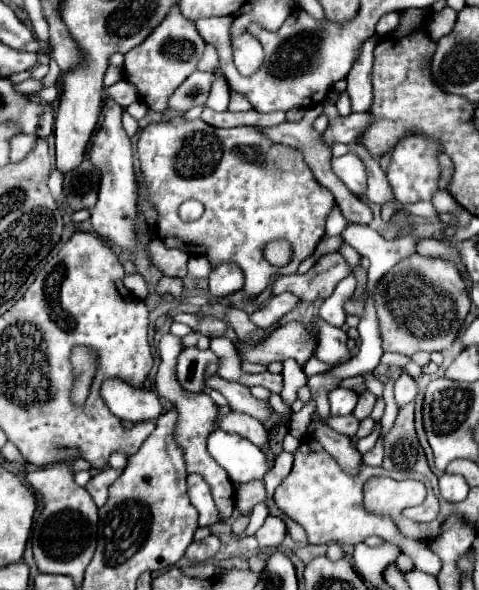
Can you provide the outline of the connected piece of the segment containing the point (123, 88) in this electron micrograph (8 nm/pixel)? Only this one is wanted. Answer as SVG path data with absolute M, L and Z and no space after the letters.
M120 80L120 82L116 82L114 86L106 88L106 94L112 96L122 108L126 108L126 106L130 106L132 102L138 100L138 92L136 92L134 84L130 84L128 80Z

